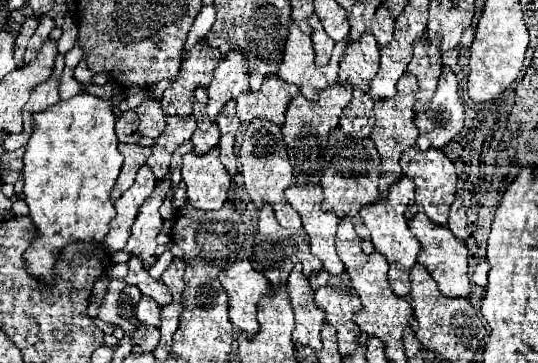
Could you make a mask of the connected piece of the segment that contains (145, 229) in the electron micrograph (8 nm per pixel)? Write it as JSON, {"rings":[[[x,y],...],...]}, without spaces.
{"rings":[[[165,176],[153,190],[151,198],[147,198],[135,218],[135,224],[131,228],[131,238],[127,240],[127,246],[123,252],[129,252],[137,258],[141,258],[145,270],[151,270],[155,264],[155,238],[161,232],[161,216],[159,216],[159,206],[165,198],[165,192],[169,188],[169,176]]]}

